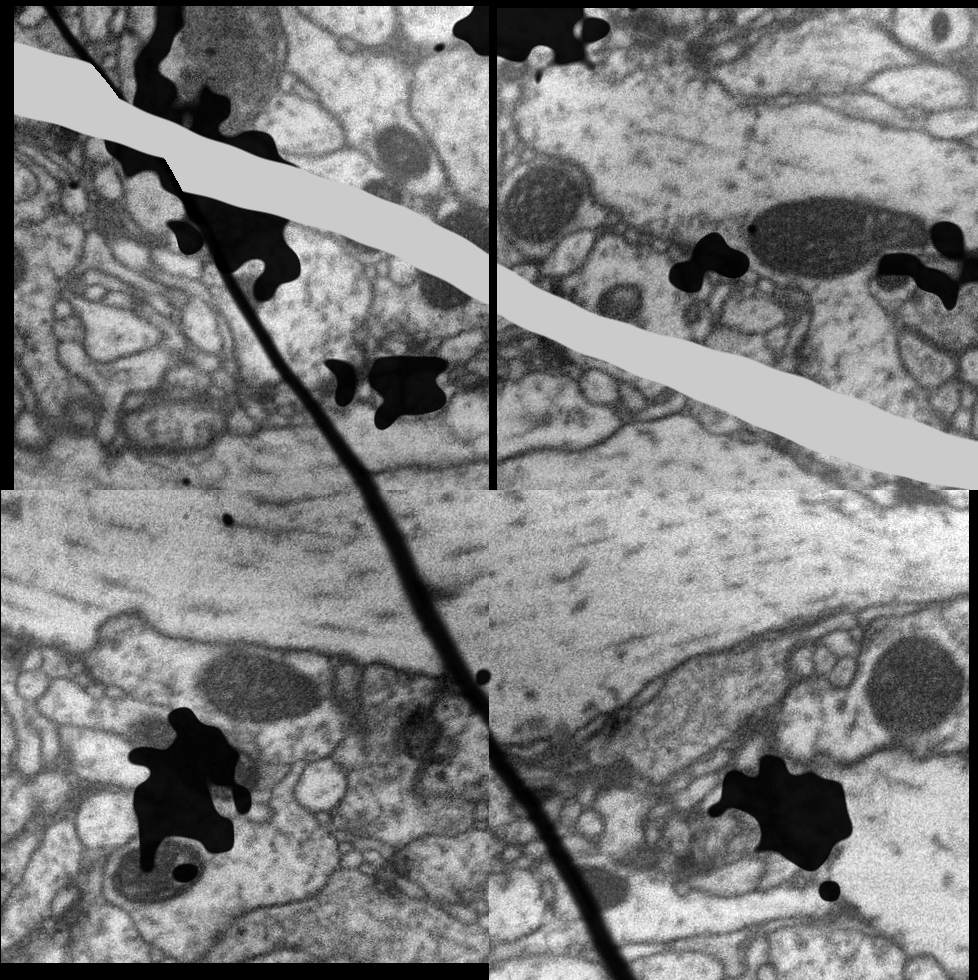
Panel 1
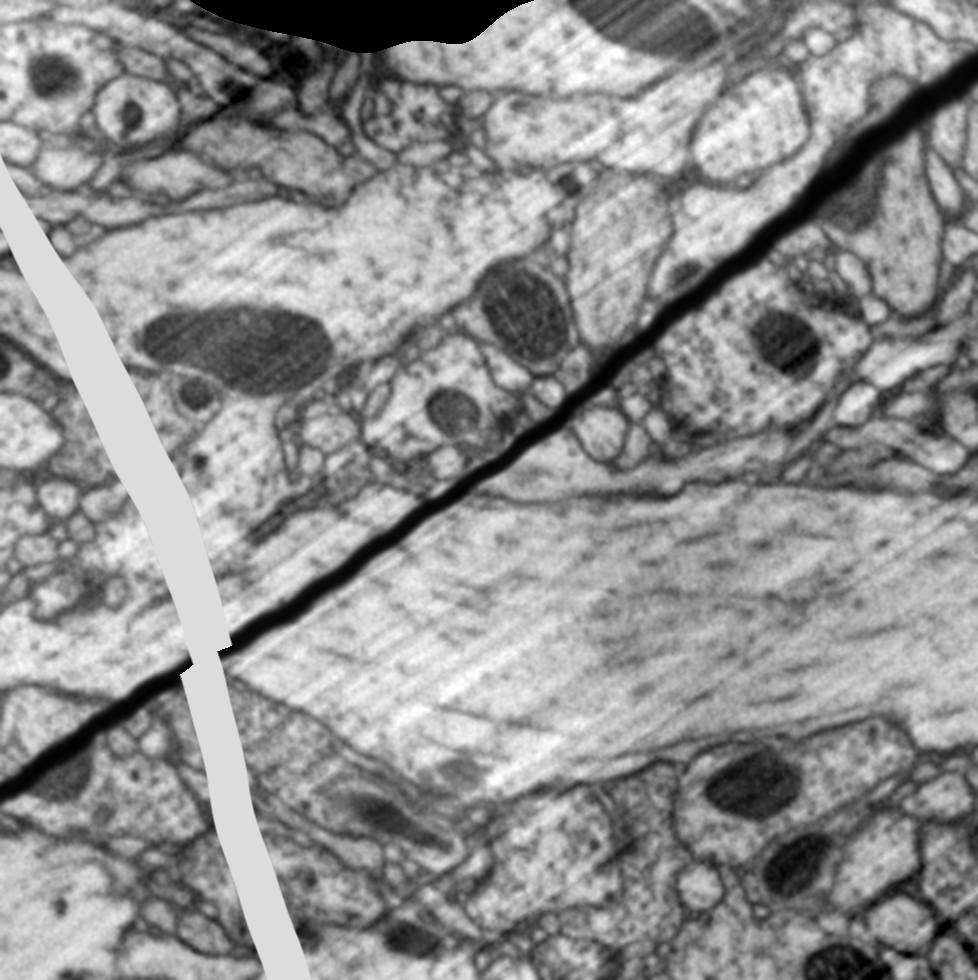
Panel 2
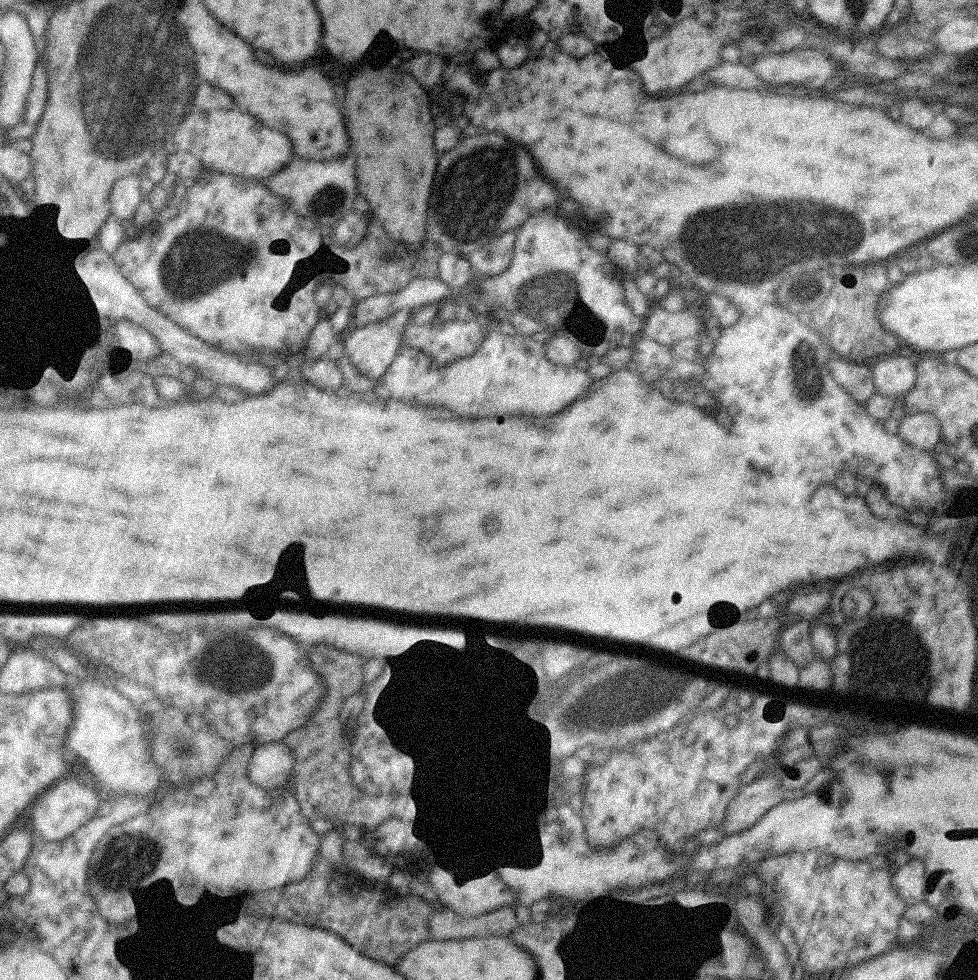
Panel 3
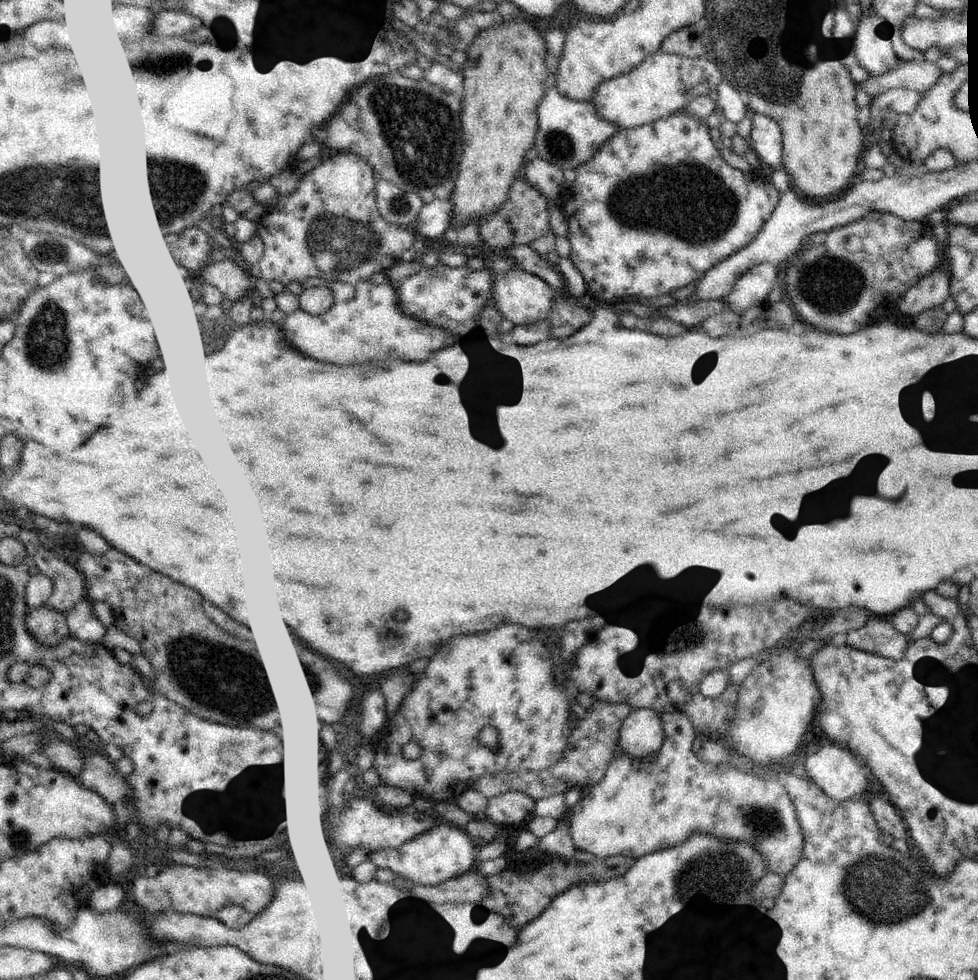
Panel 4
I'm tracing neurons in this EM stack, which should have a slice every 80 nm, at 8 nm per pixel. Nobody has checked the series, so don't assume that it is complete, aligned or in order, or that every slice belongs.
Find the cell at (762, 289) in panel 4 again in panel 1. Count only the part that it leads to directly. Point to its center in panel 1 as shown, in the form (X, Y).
(196, 323)

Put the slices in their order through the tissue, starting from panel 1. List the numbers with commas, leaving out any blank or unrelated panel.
1, 2, 3, 4

